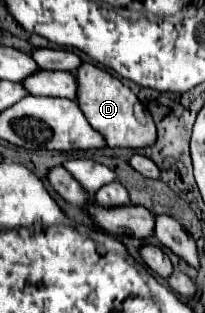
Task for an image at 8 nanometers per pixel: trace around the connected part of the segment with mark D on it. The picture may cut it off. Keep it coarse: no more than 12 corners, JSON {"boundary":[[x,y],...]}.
{"boundary":[[82,63],[76,103],[108,147],[156,141],[136,95],[112,73]]}

